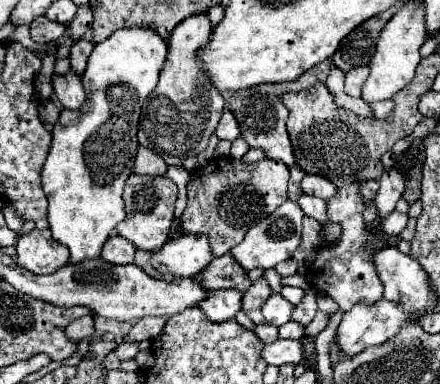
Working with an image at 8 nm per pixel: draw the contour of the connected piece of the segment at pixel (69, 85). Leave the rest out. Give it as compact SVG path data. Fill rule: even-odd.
M69 70L65 76L53 76L53 88L67 110L79 110L87 102L87 92L81 78L73 70Z

